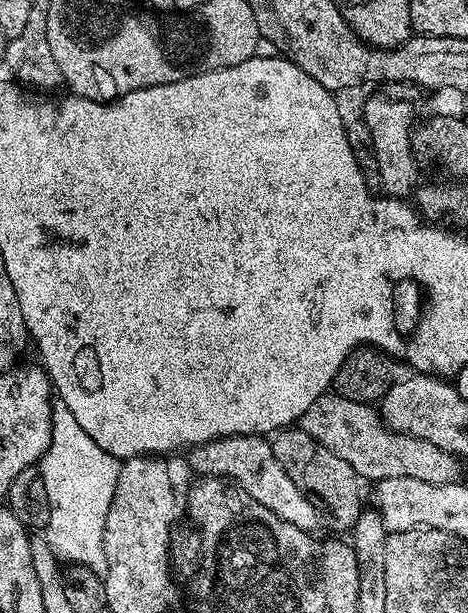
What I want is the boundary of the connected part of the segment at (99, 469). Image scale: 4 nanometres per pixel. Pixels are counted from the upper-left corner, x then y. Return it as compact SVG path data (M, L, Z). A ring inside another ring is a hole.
M55 399L51 403L51 442L37 462L41 471L41 479L45 479L45 492L49 495L49 523L45 536L49 547L55 552L60 562L91 568L100 575L107 572L105 559L105 519L109 515L109 507L113 503L113 491L117 491L117 475L119 474L120 458L101 451L81 426L77 424L73 411L65 407L65 403Z

